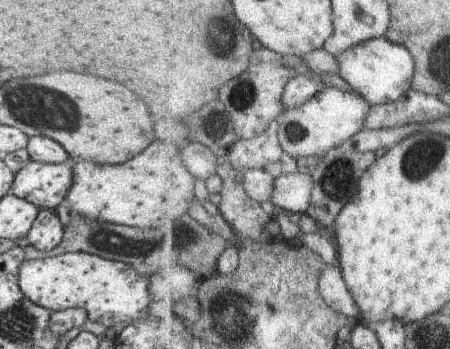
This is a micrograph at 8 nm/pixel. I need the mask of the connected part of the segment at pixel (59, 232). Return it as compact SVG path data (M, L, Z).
M40 209L26 238L39 251L51 251L61 243L64 228L56 211Z

